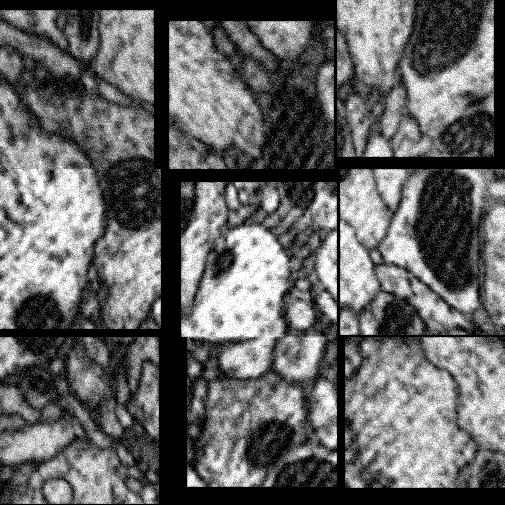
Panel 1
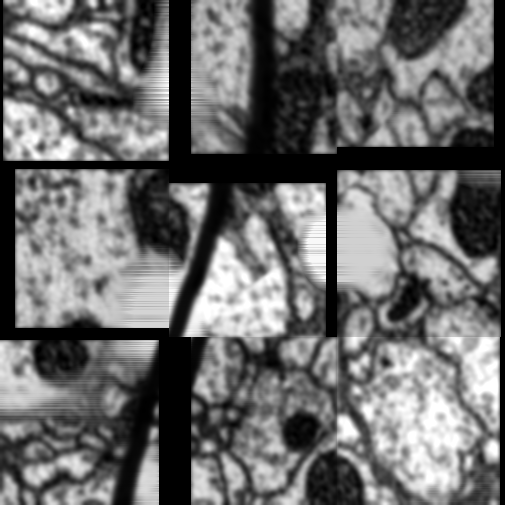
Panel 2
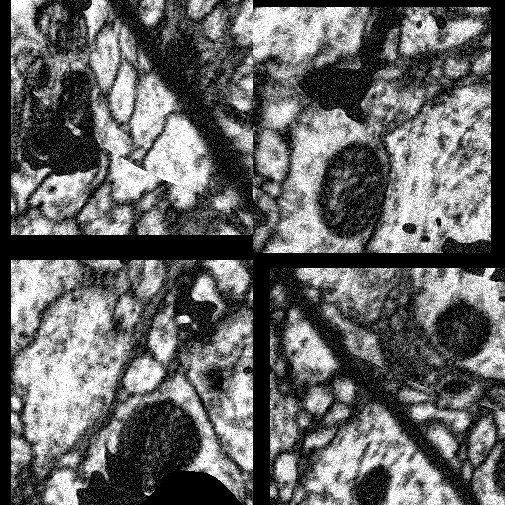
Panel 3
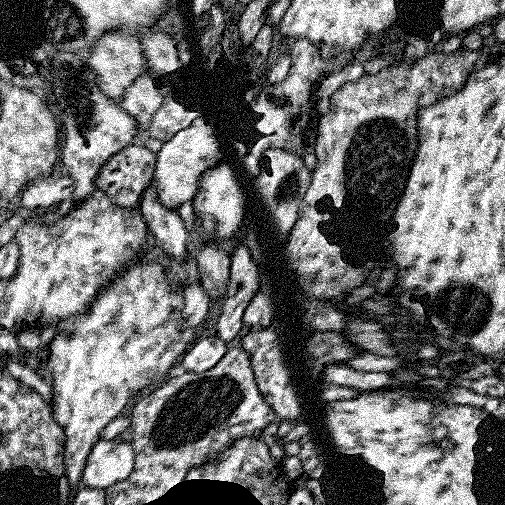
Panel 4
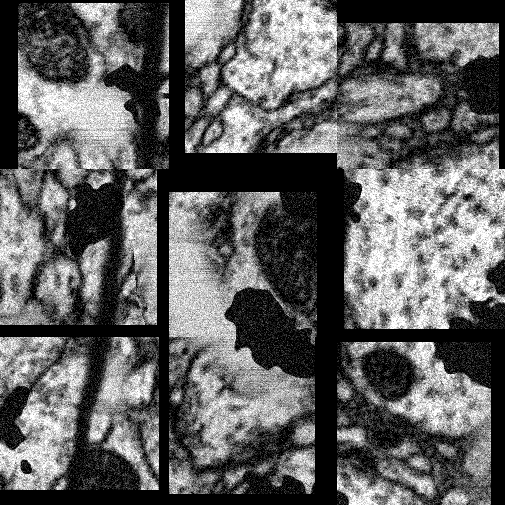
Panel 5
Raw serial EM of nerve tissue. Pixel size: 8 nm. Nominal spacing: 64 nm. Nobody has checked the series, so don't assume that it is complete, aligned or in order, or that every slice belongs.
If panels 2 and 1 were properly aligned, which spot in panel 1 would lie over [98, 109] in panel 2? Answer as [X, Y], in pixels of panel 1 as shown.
[57, 94]

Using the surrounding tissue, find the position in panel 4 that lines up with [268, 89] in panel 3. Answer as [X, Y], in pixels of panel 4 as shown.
[312, 71]

